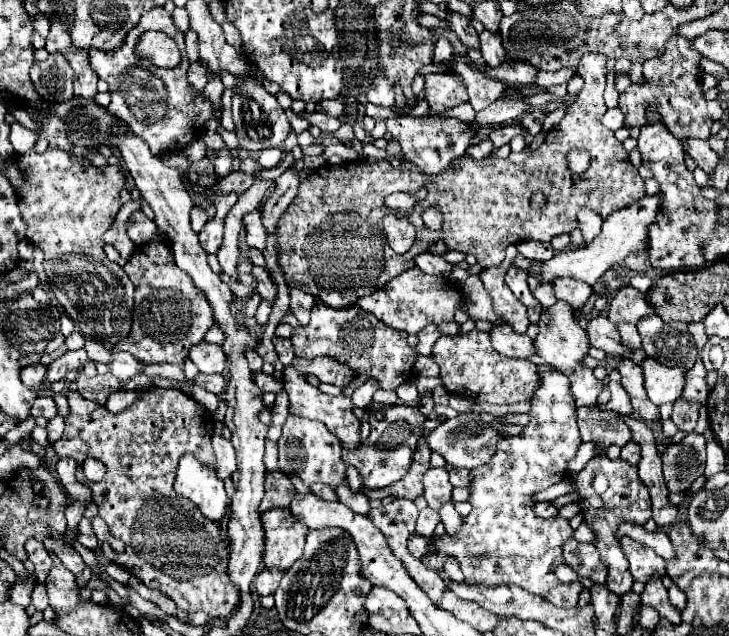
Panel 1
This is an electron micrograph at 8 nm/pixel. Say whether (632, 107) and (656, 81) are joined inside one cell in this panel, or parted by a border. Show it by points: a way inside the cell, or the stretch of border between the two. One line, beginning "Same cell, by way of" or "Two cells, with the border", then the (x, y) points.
Same cell, by way of (632, 106)

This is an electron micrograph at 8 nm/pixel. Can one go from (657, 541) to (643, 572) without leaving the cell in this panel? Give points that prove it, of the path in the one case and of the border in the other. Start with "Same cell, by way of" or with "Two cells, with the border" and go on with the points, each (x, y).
Two cells, with the border (619, 539), (622, 536), (629, 536), (631, 539), (647, 545), (659, 557), (662, 557), (662, 560), (665, 560), (666, 563)

